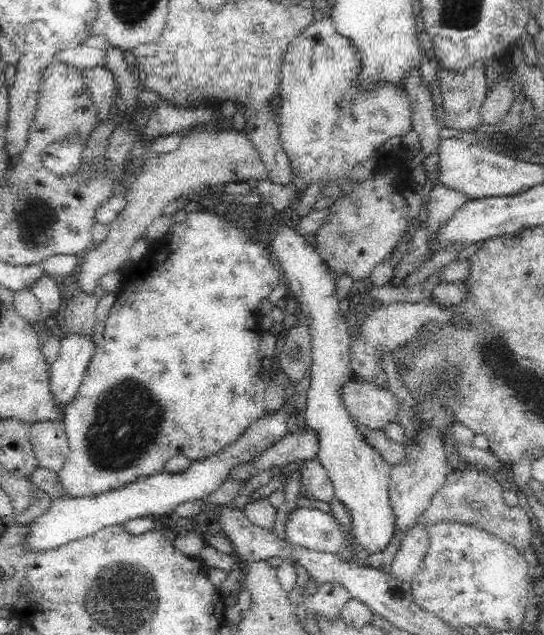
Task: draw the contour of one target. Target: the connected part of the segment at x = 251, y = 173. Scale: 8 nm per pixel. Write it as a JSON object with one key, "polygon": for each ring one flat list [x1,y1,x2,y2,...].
{"polygon":[[204,126,192,127,185,136,182,137,179,147,169,153,158,154,152,150,148,150,144,159,145,163,140,168,130,184,130,189,125,195,126,204,122,212,108,225,108,233,102,243,94,245,90,250,83,254,83,260,80,264,80,272,76,278,76,286,81,294,90,294,94,296,96,288,100,284,103,276,110,271,119,271,119,266,125,260,130,261,129,252,134,243,144,234,146,227,155,219,163,215,165,206,180,198,196,196,204,191,208,192,208,188,218,187,226,183,250,183,255,185,256,182,267,180,267,170,259,152,256,148,252,148,247,136,238,131,214,132,204,130]]}

